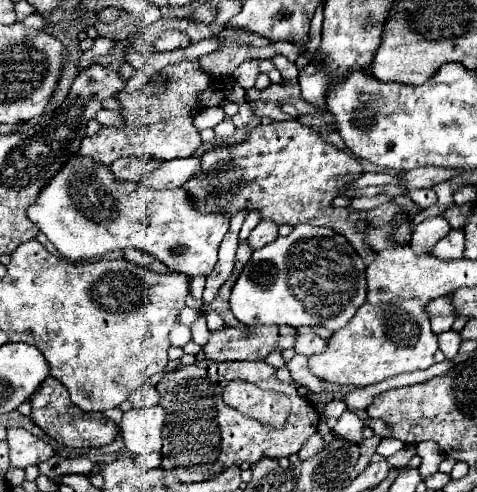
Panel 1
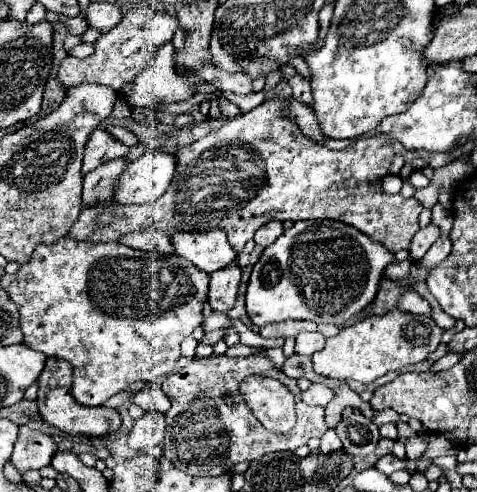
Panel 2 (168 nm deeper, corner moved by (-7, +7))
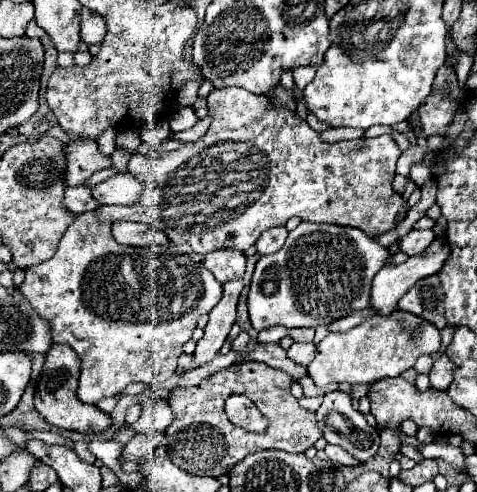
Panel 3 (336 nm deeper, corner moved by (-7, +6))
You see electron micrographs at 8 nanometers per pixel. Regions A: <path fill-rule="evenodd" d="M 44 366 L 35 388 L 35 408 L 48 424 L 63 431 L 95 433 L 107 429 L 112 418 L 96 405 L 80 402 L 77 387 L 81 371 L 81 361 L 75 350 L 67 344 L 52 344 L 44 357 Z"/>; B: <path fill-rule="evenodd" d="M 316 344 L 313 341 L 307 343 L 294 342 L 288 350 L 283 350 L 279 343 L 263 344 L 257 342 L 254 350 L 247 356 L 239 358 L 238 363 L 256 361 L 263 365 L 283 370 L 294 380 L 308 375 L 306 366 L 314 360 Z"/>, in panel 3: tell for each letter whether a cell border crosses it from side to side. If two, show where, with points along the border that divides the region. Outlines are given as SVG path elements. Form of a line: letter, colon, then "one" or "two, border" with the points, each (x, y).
A: one
B: two, border (286, 351), (286, 355), (296, 364), (305, 367)

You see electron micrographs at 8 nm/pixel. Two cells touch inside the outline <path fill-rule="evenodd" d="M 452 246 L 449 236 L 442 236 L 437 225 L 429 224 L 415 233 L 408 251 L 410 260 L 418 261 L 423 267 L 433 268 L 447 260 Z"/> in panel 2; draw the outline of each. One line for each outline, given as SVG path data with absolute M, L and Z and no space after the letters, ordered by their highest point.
M429 224L427 227L419 228L418 233L412 237L412 243L410 249L410 260L419 261L420 258L425 256L425 253L429 250L431 245L439 239L441 235L441 229L435 224Z
M439 236L439 239L431 245L423 258L418 261L419 265L423 267L433 268L442 264L442 261L447 260L449 253L451 253L453 243L449 236Z

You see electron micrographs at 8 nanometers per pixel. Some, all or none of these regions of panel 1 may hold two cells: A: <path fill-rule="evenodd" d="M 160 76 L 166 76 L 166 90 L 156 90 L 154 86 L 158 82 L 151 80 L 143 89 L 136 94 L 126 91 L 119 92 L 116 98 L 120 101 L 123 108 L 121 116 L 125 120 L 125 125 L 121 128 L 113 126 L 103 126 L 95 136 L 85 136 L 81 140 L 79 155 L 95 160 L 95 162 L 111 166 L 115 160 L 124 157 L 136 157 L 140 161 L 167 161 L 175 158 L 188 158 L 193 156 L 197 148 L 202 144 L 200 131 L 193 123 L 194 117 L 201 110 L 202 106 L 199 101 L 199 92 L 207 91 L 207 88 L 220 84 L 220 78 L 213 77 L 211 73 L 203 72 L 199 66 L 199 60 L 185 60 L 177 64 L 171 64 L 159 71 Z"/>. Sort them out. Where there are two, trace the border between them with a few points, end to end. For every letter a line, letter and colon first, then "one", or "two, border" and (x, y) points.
A: one

